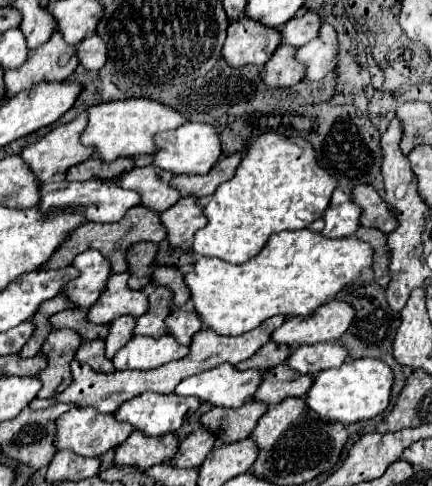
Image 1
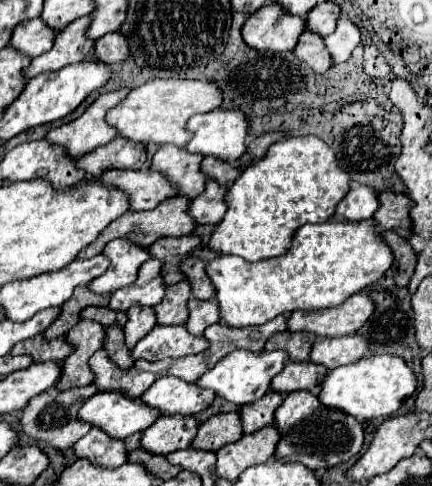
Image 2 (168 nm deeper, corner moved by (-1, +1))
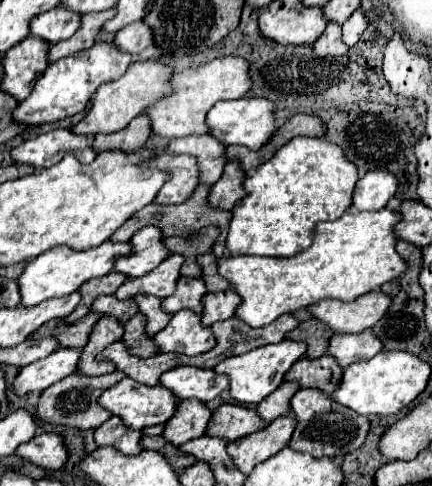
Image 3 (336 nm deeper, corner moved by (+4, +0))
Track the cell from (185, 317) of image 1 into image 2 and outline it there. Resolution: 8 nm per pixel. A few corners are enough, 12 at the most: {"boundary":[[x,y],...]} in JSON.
{"boundary":[[189,298],[185,328],[193,336],[217,322],[217,302]]}

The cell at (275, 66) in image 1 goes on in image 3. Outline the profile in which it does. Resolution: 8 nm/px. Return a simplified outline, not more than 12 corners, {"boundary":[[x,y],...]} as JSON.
{"boundary":[[330,21],[314,43],[318,55],[344,55],[342,25]]}

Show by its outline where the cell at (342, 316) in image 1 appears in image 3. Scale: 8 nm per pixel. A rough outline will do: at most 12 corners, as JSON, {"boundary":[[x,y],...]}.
{"boundary":[[370,291],[350,303],[326,299],[308,311],[336,333],[376,325],[392,299]]}

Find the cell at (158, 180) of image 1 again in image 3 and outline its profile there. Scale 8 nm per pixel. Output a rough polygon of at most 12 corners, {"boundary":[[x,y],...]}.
{"boundary":[[188,135],[168,145],[172,155],[198,157],[200,181],[216,183],[226,145],[212,135]]}

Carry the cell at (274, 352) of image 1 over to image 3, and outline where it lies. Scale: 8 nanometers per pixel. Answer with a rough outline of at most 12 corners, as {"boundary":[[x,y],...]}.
{"boundary":[[318,319],[302,321],[288,339],[308,343],[306,355],[326,353],[334,331]]}

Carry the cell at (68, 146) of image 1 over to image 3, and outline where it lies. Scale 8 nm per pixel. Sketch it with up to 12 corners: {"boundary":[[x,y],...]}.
{"boundary":[[160,59],[134,61],[102,83],[84,135],[124,129],[146,107],[174,93],[174,69]]}

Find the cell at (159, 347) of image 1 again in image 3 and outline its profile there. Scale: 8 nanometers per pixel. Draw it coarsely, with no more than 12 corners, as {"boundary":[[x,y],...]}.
{"boundary":[[194,311],[154,335],[160,353],[200,355],[216,345]]}

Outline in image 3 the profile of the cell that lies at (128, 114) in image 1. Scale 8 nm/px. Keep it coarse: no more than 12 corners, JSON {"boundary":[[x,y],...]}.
{"boundary":[[220,57],[176,73],[144,111],[168,139],[210,131],[216,101],[252,87],[250,61]]}

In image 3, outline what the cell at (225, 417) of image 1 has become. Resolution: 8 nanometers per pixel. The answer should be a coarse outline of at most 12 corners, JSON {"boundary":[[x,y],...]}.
{"boundary":[[284,381],[256,411],[264,421],[274,421],[290,411],[290,399],[300,389]]}

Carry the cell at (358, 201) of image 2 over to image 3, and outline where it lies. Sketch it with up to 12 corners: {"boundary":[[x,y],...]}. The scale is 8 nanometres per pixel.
{"boundary":[[368,171],[354,211],[380,211],[396,195],[390,171]]}

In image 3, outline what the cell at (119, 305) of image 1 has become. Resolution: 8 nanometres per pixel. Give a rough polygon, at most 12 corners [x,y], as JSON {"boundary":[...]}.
{"boundary":[[170,255],[148,275],[126,279],[118,299],[152,293],[164,299],[176,289],[182,255]]}

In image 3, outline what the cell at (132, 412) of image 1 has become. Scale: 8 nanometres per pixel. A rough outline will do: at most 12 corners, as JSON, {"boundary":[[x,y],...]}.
{"boundary":[[178,365],[160,385],[206,403],[228,389],[214,369]]}

